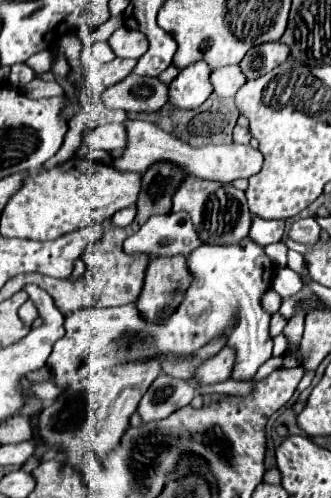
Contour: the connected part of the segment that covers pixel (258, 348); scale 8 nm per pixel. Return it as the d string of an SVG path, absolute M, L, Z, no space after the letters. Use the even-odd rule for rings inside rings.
M250 237L232 245L202 245L188 257L188 263L194 273L192 287L176 313L160 325L144 323L134 303L110 309L88 307L64 317L66 333L53 345L47 363L51 365L56 383L74 391L70 400L75 401L76 416L80 415L80 405L84 405L84 395L90 395L92 387L96 387L96 377L114 369L116 363L152 359L152 355L166 357L168 353L186 357L222 333L228 335L228 345L236 349L234 381L250 379L258 367L272 357L272 339L268 335L270 315L260 307L260 297L272 285L274 265L264 253L264 247ZM236 315L240 315L238 325L234 325ZM81 379L86 383L83 390Z

